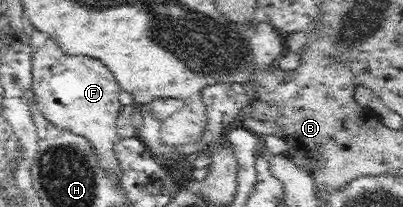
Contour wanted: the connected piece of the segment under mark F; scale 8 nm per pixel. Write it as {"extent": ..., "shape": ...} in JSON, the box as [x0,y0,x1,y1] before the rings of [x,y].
{"extent":[31,40,123,180],"shape":[[[52,40],[34,49],[31,62],[34,106],[54,126],[86,138],[98,155],[99,170],[115,180],[120,170],[114,150],[119,140],[117,118],[123,106],[118,101],[120,85],[112,72],[96,58],[69,56]]]}

